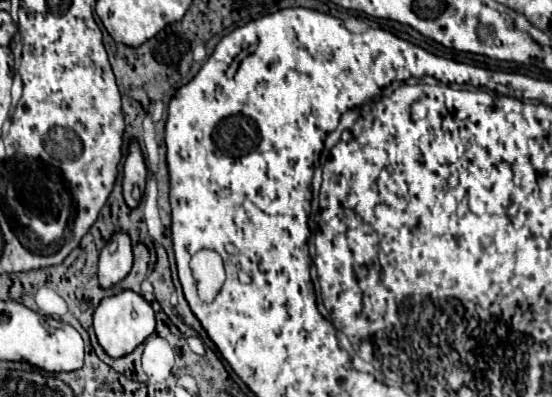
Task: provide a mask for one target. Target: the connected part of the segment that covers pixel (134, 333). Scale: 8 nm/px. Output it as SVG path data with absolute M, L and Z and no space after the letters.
M124 291L114 297L102 299L102 303L96 307L96 313L94 313L96 337L110 357L130 355L140 343L144 343L144 339L148 335L154 333L154 327L156 327L154 309L150 307L150 303L144 297L140 297L138 293L132 293L132 291Z

